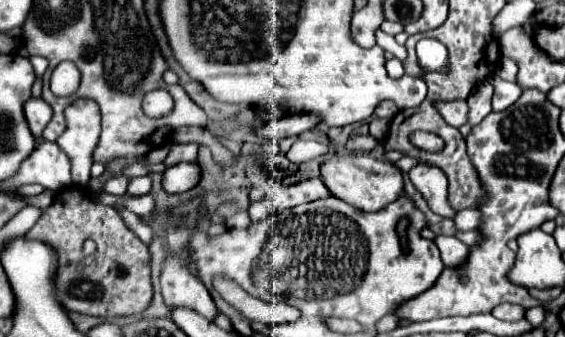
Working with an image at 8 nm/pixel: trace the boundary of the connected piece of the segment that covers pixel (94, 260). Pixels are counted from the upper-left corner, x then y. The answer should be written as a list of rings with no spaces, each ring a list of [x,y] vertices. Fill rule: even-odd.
[[[69,186],[67,190],[57,194],[55,202],[49,208],[45,208],[39,222],[27,232],[27,238],[43,240],[55,248],[59,256],[55,296],[67,310],[89,316],[113,318],[137,316],[151,304],[153,286],[149,248],[135,236],[135,232],[131,232],[125,226],[117,210],[91,202],[83,190]],[[85,240],[95,242],[95,254],[87,256],[83,252]]]

